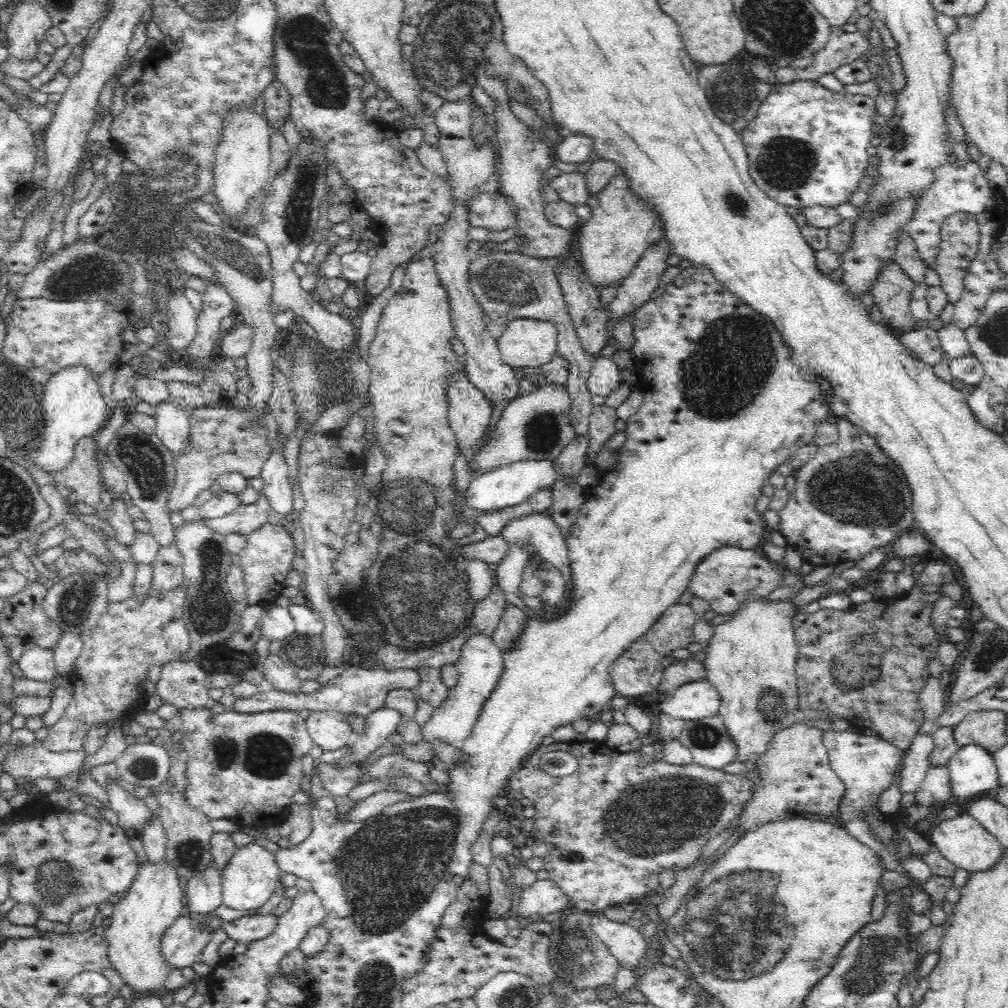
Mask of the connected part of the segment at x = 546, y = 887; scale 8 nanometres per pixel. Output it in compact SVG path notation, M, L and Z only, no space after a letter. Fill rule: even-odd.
M536 880L522 891L517 914L529 918L532 914L545 916L552 912L562 911L568 902L568 896L552 880Z

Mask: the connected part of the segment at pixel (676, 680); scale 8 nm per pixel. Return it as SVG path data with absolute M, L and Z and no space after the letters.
M690 657L666 667L657 689L668 696L672 695L680 686L696 682L696 680L704 680L704 678L707 678L704 663Z

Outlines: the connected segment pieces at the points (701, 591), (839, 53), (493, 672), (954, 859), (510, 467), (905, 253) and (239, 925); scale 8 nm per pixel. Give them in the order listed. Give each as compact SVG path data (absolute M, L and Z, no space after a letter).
M722 547L700 560L688 584L688 590L698 598L710 602L711 610L717 614L732 614L740 610L742 604L768 597L770 592L786 583L787 578L778 572L778 568L762 558L762 554L756 554L756 550Z
M831 26L830 38L824 48L817 50L813 54L812 63L803 70L800 68L776 69L776 83L791 83L797 80L816 81L823 74L833 72L840 66L850 64L858 60L866 50L869 50L870 42L866 36L856 32L846 32L842 27Z
M476 634L464 642L462 654L454 665L458 671L458 683L449 689L447 700L440 707L425 711L428 722L420 728L420 734L426 744L444 742L462 749L462 744L473 736L483 705L489 700L502 676L503 652L495 645L491 636Z
M961 813L940 823L929 838L932 845L940 851L946 860L949 860L957 869L962 868L968 873L988 871L996 866L1002 856L1003 847L996 837L990 835L984 826L980 825L972 815Z
M528 459L500 465L490 472L476 475L470 479L470 486L464 497L464 507L480 511L500 510L516 506L522 500L532 497L541 489L552 489L557 477L556 469L551 460Z
M907 229L901 233L894 260L896 264L900 265L900 269L904 270L904 274L908 276L908 279L915 286L925 284L926 268L924 262L920 259L920 254L917 252L916 244L909 236Z
M270 914L246 915L229 922L222 921L224 932L230 940L249 945L268 936L277 925L277 916Z

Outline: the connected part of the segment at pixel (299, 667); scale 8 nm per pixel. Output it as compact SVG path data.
M295 630L282 641L277 655L302 680L316 679L325 670L321 635L302 635Z

